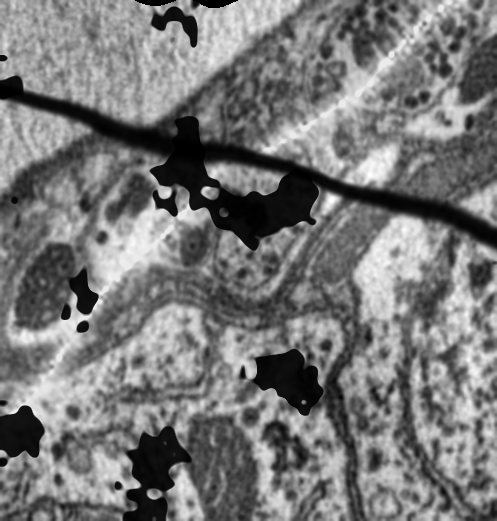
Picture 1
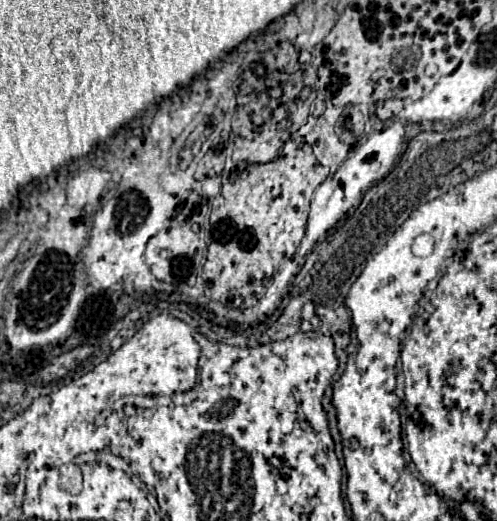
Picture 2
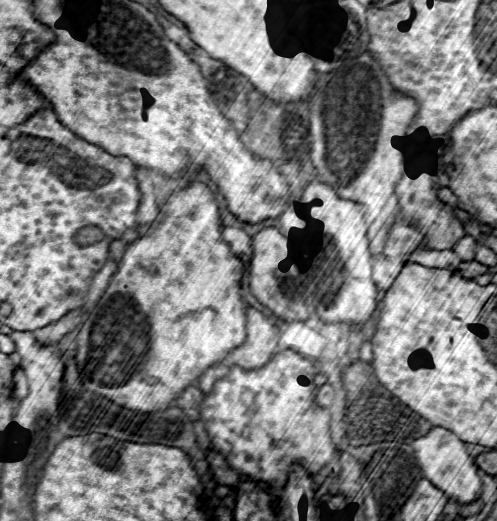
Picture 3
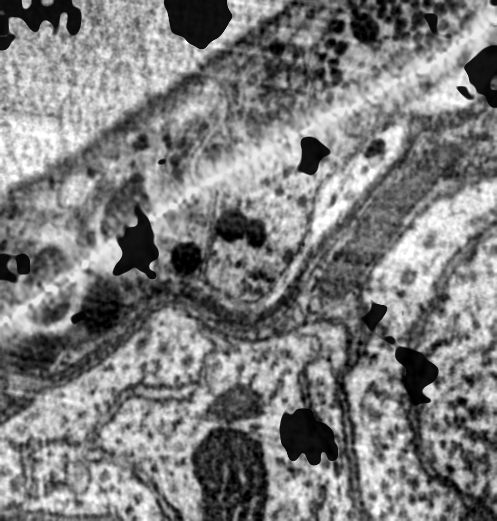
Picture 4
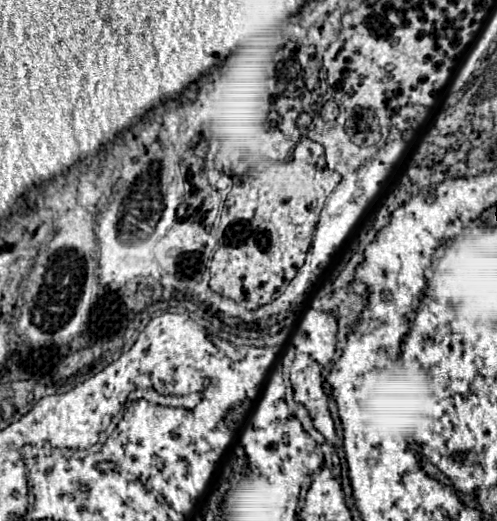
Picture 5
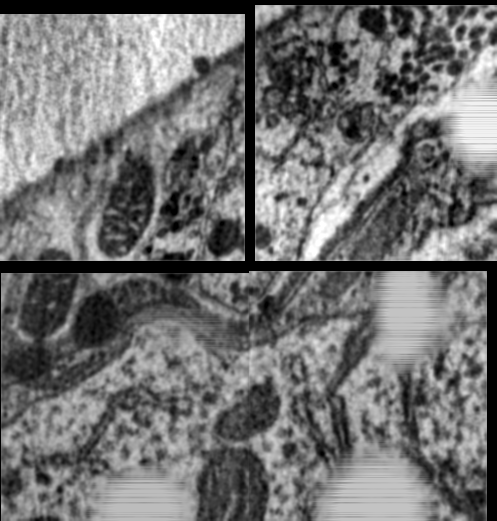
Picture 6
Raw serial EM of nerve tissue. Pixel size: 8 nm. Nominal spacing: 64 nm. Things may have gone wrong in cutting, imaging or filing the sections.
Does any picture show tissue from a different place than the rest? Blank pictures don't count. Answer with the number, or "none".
3

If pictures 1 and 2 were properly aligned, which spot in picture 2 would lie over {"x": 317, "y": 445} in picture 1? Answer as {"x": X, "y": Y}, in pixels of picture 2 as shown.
{"x": 308, "y": 462}

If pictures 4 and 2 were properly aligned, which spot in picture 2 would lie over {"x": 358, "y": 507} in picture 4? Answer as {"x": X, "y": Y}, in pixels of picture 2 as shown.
{"x": 352, "y": 511}

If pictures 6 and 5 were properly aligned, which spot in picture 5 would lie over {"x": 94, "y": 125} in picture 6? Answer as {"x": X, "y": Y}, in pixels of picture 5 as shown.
{"x": 105, "y": 116}

